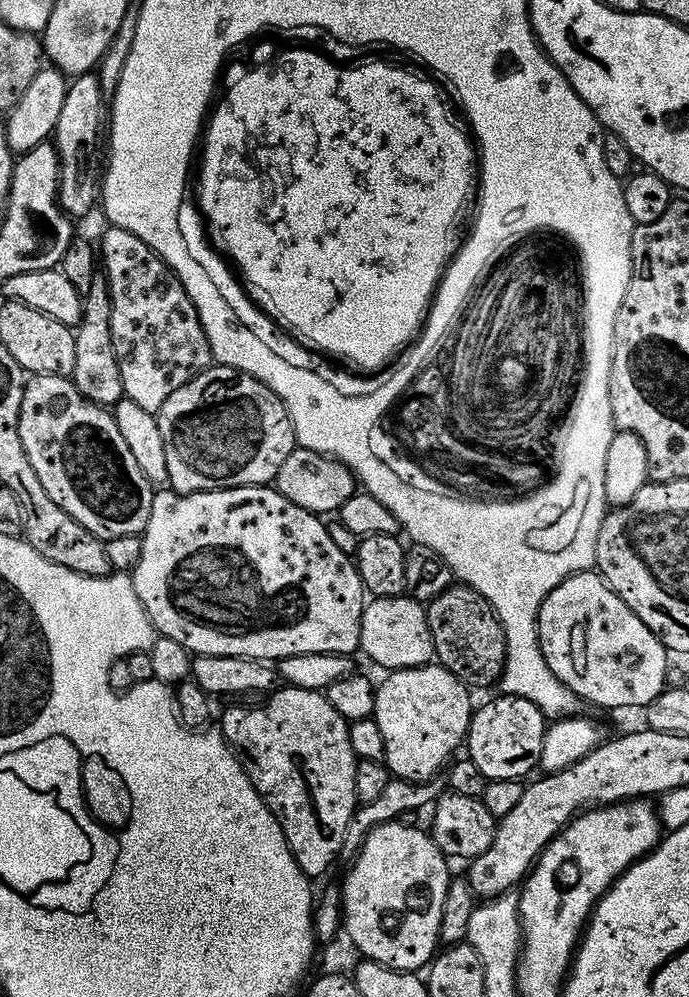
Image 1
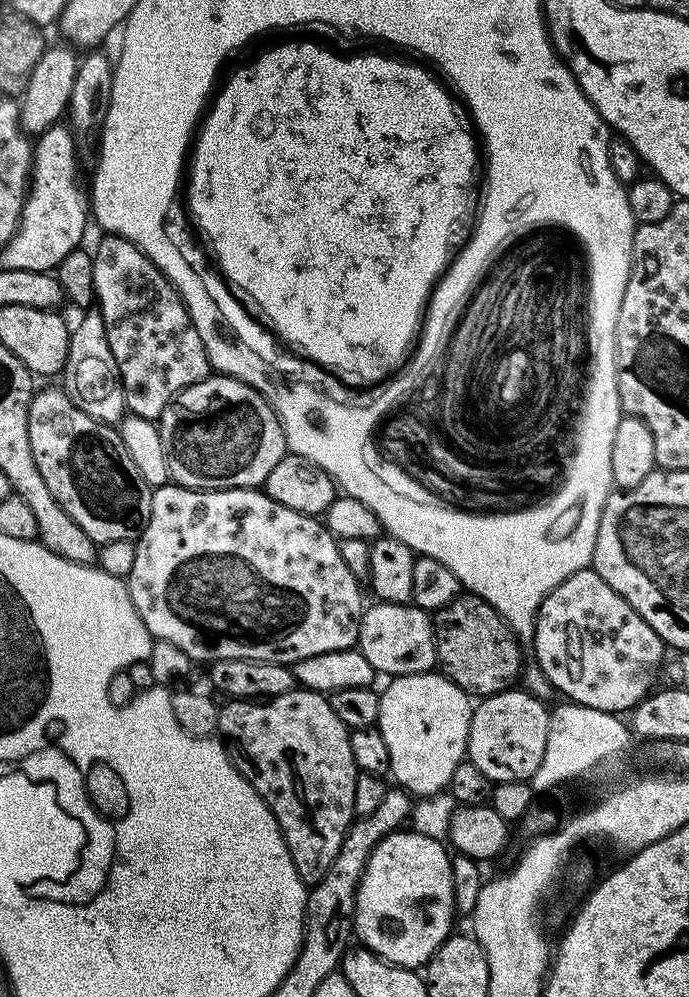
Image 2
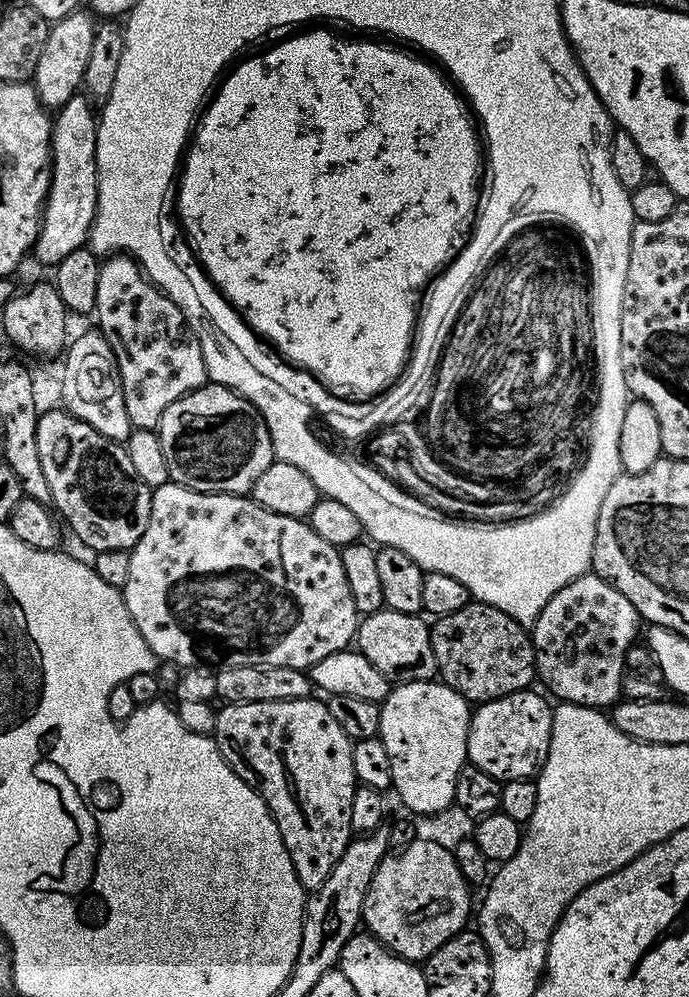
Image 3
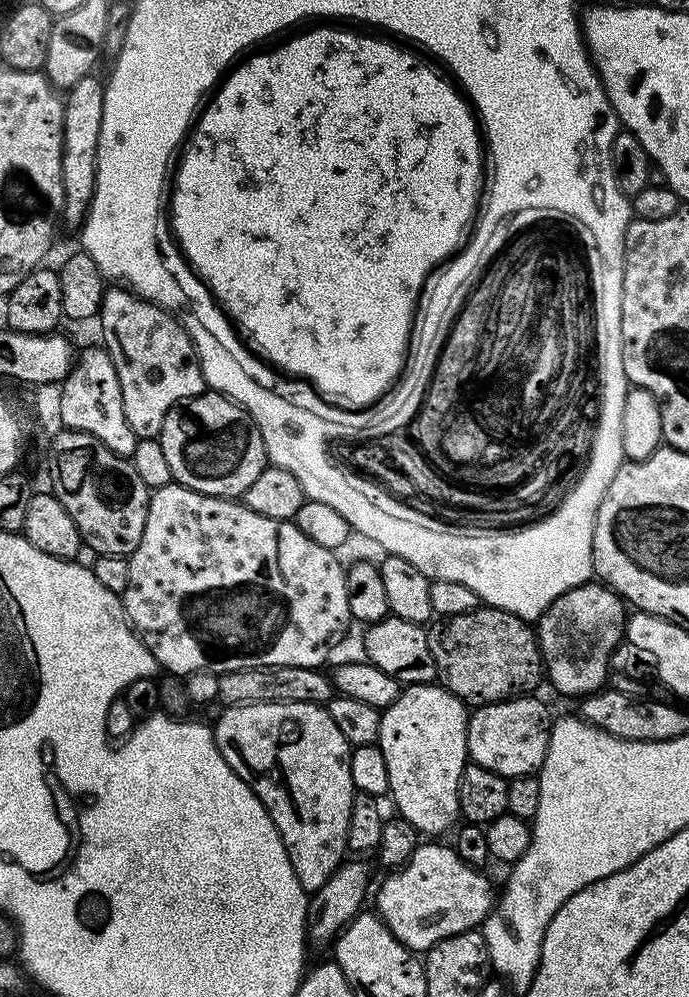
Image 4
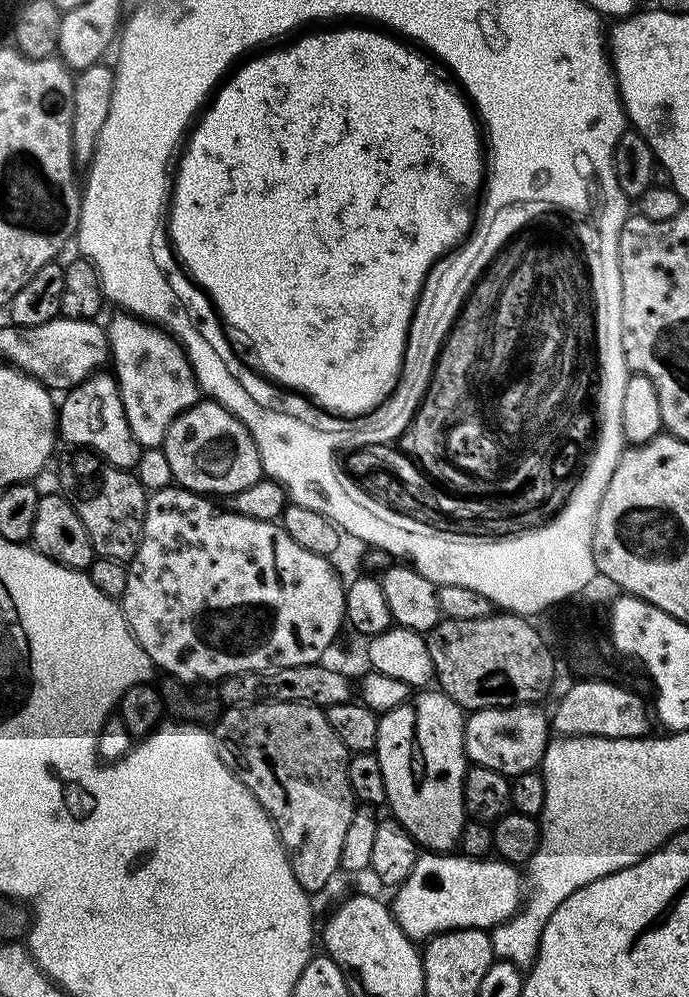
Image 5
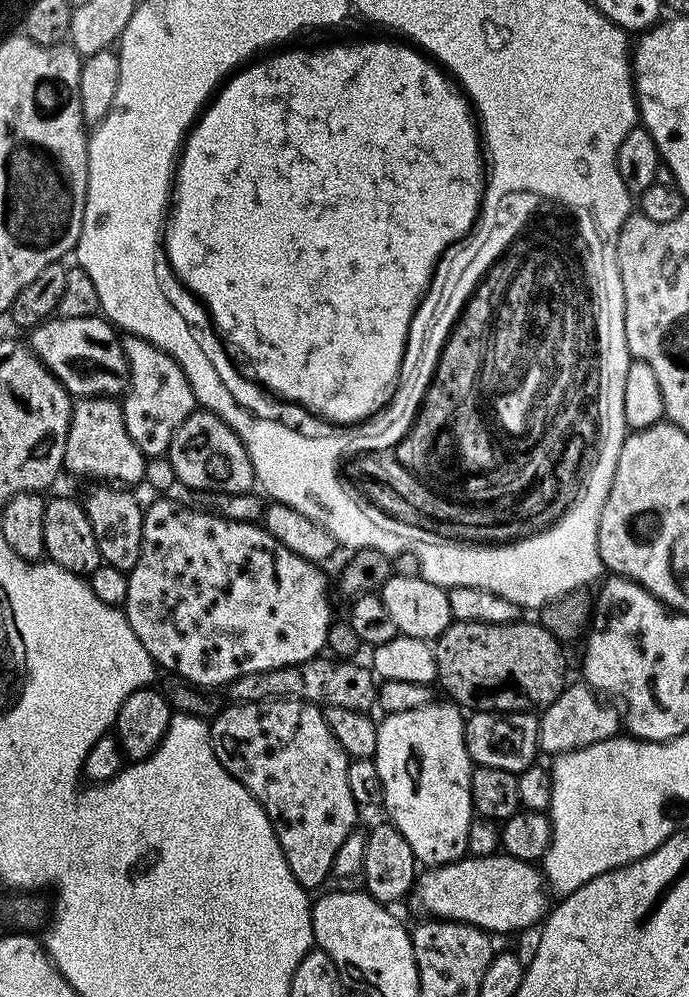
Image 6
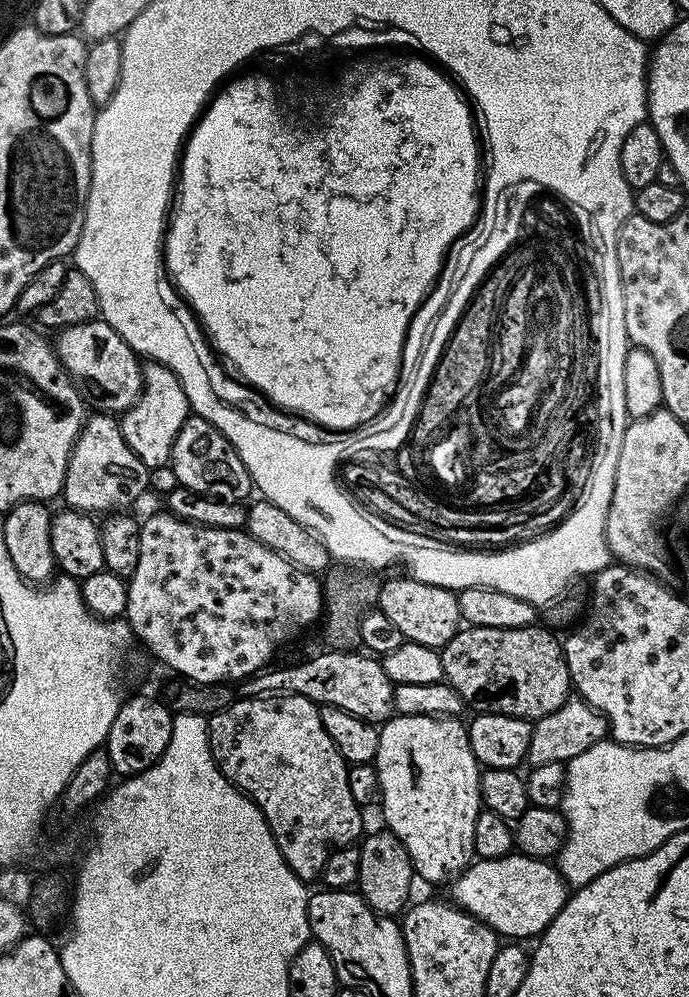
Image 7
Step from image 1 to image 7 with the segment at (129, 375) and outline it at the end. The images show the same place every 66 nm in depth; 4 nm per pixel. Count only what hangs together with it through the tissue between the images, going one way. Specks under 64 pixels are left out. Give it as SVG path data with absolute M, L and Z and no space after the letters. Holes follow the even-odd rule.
M157 360L147 361L142 368L142 390L136 405L126 409L119 417L122 438L126 438L126 446L134 450L138 458L149 469L168 464L172 458L174 438L178 438L178 430L190 415L186 390L182 390L182 382L178 382L178 374L170 370L170 366L162 366Z

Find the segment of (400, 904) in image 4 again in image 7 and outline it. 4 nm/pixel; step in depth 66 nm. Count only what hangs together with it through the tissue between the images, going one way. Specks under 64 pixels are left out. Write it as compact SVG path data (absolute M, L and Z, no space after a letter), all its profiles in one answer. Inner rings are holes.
M509 854L489 860L473 859L468 867L451 881L451 884L453 896L451 899L456 907L463 908L472 916L477 916L483 924L493 928L501 937L511 938L516 942L528 942L531 936L533 939L539 937L541 932L545 932L570 895L569 885L555 863L519 854Z

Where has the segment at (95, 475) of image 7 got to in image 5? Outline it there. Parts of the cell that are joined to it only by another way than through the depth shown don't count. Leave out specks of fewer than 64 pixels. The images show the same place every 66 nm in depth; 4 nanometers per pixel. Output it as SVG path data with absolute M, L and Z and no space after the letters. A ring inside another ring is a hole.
M101 370L94 376L88 376L81 384L63 393L64 401L61 399L58 404L58 436L63 443L65 440L66 443L73 444L71 446L73 449L95 452L107 464L132 470L140 460L142 449L140 443L134 438L134 434L130 434L130 426L126 422L126 410L122 406L116 377L109 373L107 376L106 373L107 371Z

